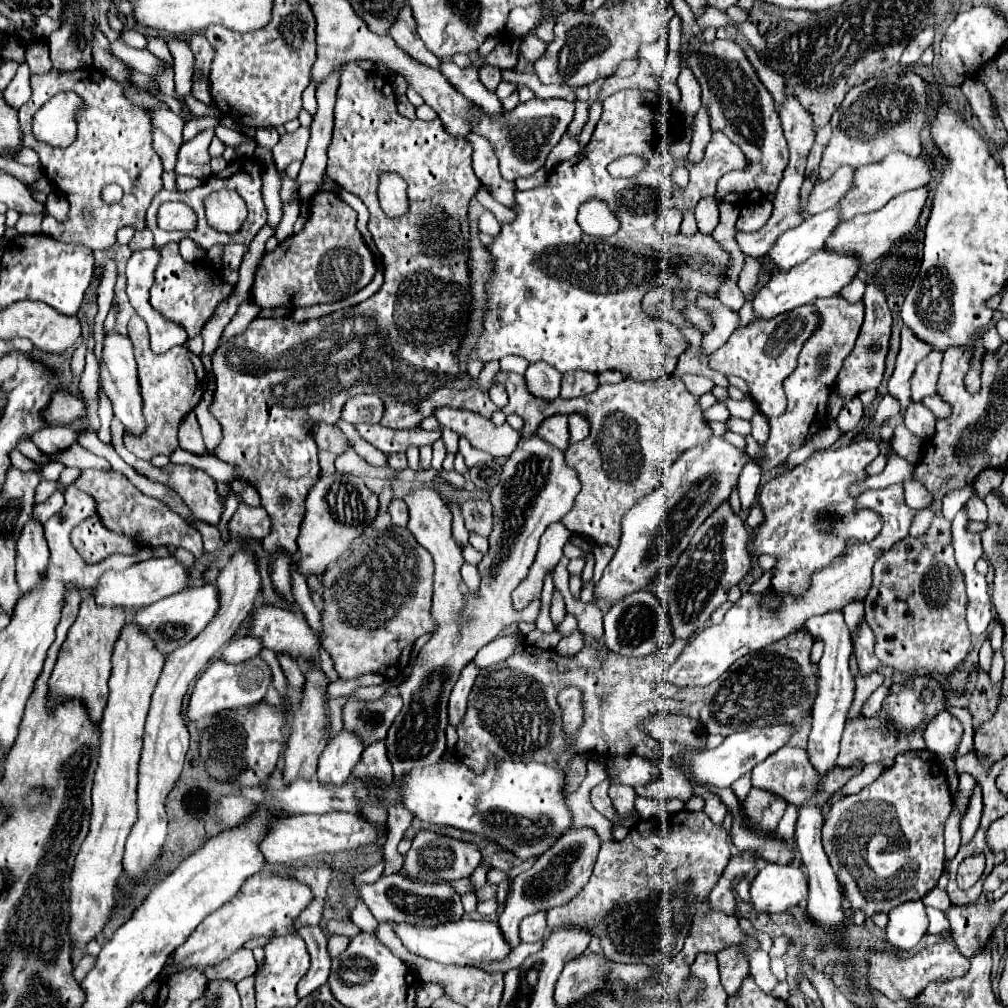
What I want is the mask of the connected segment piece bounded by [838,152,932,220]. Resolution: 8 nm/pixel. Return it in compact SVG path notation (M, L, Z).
M892 152L884 160L862 166L856 170L852 190L840 200L838 208L842 208L842 220L848 220L856 214L866 214L882 208L892 196L898 196L906 190L914 190L918 186L926 186L932 176L932 166L924 156L910 156L906 152Z

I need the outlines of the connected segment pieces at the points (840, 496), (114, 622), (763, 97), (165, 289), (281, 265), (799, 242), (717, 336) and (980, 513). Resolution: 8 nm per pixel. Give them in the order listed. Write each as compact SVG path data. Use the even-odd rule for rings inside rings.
M862 438L858 442L848 444L846 448L816 452L804 464L794 466L792 470L764 484L760 492L760 506L764 512L764 522L754 530L754 548L756 548L756 556L768 554L776 558L776 564L772 568L772 588L774 590L800 598L810 588L812 574L830 566L838 556L846 554L850 540L870 542L880 534L882 518L876 512L870 512L868 508L856 510L858 498L850 494L852 486L868 478L866 466L878 454L880 454L880 442L876 438Z
M88 596L80 604L80 612L76 622L70 626L68 636L58 653L56 666L50 676L50 698L54 696L58 702L66 698L78 698L86 704L93 722L102 720L104 706L107 704L111 675L112 646L126 622L126 614L122 608L98 606L94 596Z
M700 40L700 50L682 52L682 62L692 68L702 86L702 104L710 112L712 130L722 130L726 136L730 136L730 140L734 140L750 160L750 168L726 174L722 180L718 180L718 199L726 199L734 204L749 204L759 198L758 195L750 195L754 190L774 198L778 180L788 164L788 142L774 100L758 80L752 64L744 56L744 50L734 40L716 40L712 44ZM714 56L716 66L710 66Z
M170 242L162 248L162 260L156 268L154 286L150 288L150 304L166 320L178 322L188 332L188 338L194 338L200 334L204 322L212 316L216 304L220 304L232 290L234 286L226 284L215 270L204 266L202 262L184 262L178 252L178 244Z
M320 190L310 200L310 214L304 228L281 242L274 252L262 254L254 274L252 304L258 308L298 308L336 302L348 298L354 288L360 292L374 274L376 260L356 228L356 212L336 194ZM304 258L314 258L314 262L304 262Z
M830 208L826 212L820 212L816 216L804 218L804 222L790 232L782 234L776 242L776 246L768 252L768 256L774 260L774 264L780 270L788 270L800 262L804 262L808 256L812 256L816 250L822 250L828 236L838 228L840 224L840 210Z
M700 294L698 306L708 310L712 320L714 320L712 332L704 334L704 338L702 338L704 354L712 354L716 348L726 344L730 334L738 328L738 312L732 312L730 308L722 306L722 302L718 298L712 298L712 296L706 296L706 294Z
M974 492L974 496L964 504L964 512L972 520L986 520L986 504L984 500Z

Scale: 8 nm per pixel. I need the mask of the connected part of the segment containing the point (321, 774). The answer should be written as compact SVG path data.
M342 728L334 740L330 740L318 758L318 778L322 782L342 784L350 774L360 754L364 750L364 740L360 734Z

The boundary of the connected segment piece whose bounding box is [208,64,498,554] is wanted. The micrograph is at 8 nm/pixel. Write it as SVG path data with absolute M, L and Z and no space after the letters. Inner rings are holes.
M346 64L342 66L342 74L340 74L340 88L338 88L338 96L336 96L336 108L334 108L334 136L332 136L332 144L328 148L328 176L344 190L356 194L368 208L370 212L370 222L368 222L368 230L372 232L372 238L374 238L374 244L376 248L380 250L382 254L382 266L384 266L384 284L382 288L368 300L356 304L356 306L350 306L350 308L342 308L338 312L332 312L332 314L326 314L322 318L316 318L316 320L306 320L304 324L302 322L296 322L292 320L290 316L284 316L284 318L256 318L250 322L248 330L234 338L232 342L224 344L222 348L218 348L214 354L212 354L212 370L216 374L216 394L214 394L214 400L212 400L212 406L210 406L210 412L214 414L214 418L220 422L222 426L222 440L220 444L208 452L212 456L216 456L218 460L222 462L228 462L234 466L234 478L236 480L244 480L248 482L250 486L254 486L262 498L262 508L266 508L266 512L270 514L272 518L272 532L266 536L266 550L270 554L278 554L278 552L286 552L286 554L294 554L298 548L296 548L296 538L298 538L298 532L300 532L300 524L302 524L302 516L304 516L304 500L306 500L306 494L308 494L308 488L316 484L318 476L320 476L320 468L318 468L318 446L314 444L314 440L308 436L306 428L304 428L304 422L314 418L314 420L322 420L322 422L328 422L328 424L334 424L340 420L340 412L342 412L342 406L348 398L356 396L356 394L376 394L384 400L384 406L386 406L386 412L384 412L384 426L386 428L416 428L420 424L422 418L430 416L434 412L434 408L440 408L440 406L454 406L454 408L464 408L464 410L470 410L470 412L476 412L484 418L490 418L498 408L492 404L490 396L486 390L480 390L478 388L478 378L472 378L468 372L462 372L462 378L460 378L460 362L458 362L458 350L460 350L460 344L462 340L466 338L468 334L468 300L472 300L472 288L470 288L470 254L464 250L468 238L466 238L466 212L468 212L468 204L470 200L476 196L478 188L480 188L480 180L476 178L474 170L472 170L472 146L470 142L466 142L464 138L456 138L456 136L450 136L450 132L446 132L442 120L434 118L430 122L424 122L424 120L408 120L404 116L398 114L396 110L396 96L394 96L394 90L392 90L392 84L380 76L380 74L374 74L374 72L366 72L362 70L358 64ZM386 172L394 172L398 176L402 176L408 184L408 214L404 216L398 216L398 218L388 218L380 204L378 204L378 184L380 184L380 176L386 174Z

